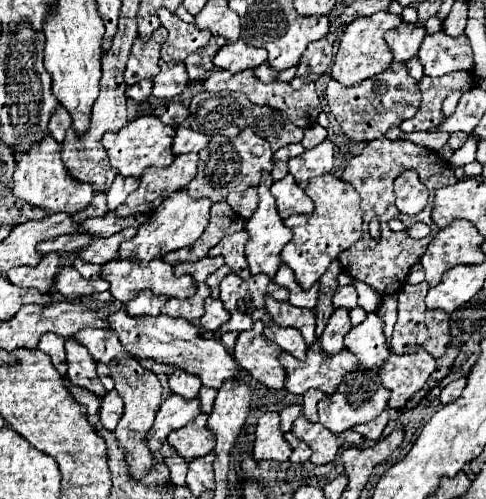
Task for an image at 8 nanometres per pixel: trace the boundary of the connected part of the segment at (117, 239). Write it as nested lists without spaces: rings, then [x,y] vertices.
[[[125,228],[109,238],[95,238],[95,264],[107,264],[119,256],[119,244],[137,234],[137,228]]]

